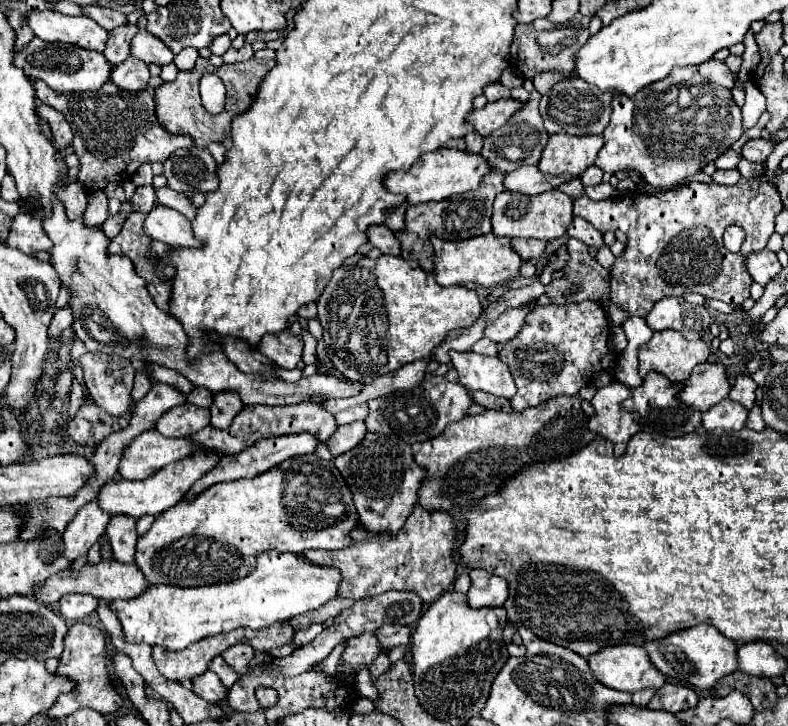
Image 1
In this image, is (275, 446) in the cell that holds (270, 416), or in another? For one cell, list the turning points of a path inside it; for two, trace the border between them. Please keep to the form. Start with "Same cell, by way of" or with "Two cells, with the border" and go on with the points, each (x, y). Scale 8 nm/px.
Two cells, with the border (222, 454), (238, 454), (244, 451), (244, 449), (251, 447), (260, 439), (296, 433), (311, 433), (316, 436), (319, 444)

